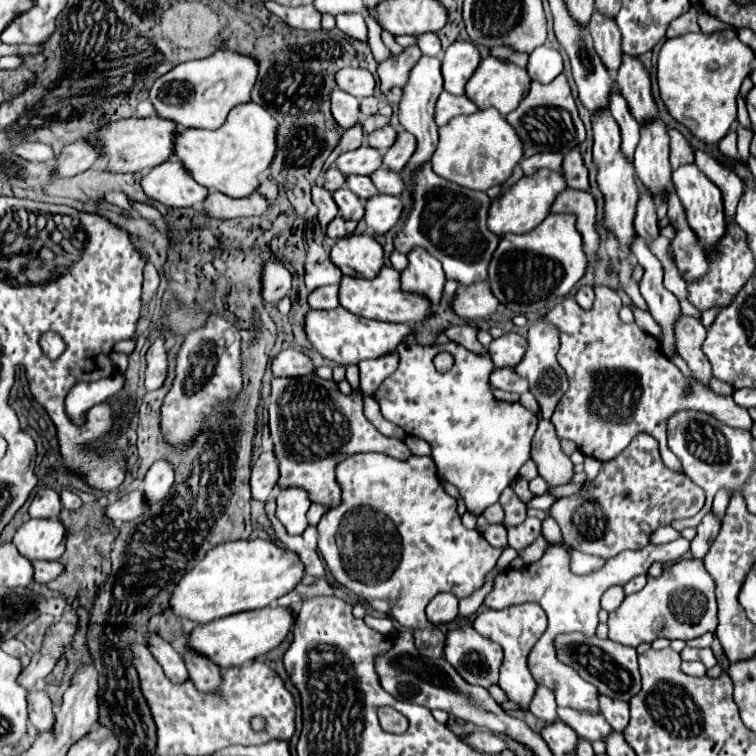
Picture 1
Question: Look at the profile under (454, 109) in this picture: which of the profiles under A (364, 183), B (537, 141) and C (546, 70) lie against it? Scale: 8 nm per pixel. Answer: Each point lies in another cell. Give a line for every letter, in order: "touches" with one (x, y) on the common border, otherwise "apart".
A: apart
B: apart
C: apart

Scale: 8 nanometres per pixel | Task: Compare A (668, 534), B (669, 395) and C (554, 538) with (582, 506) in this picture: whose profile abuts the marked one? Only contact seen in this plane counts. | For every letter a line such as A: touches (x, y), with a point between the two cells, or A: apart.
A: touches (651, 535)
B: touches (658, 449)
C: touches (560, 529)

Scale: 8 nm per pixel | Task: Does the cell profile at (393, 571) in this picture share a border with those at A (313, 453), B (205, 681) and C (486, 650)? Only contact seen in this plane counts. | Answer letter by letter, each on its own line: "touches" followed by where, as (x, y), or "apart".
A: touches (354, 454)
B: apart
C: touches (444, 646)

